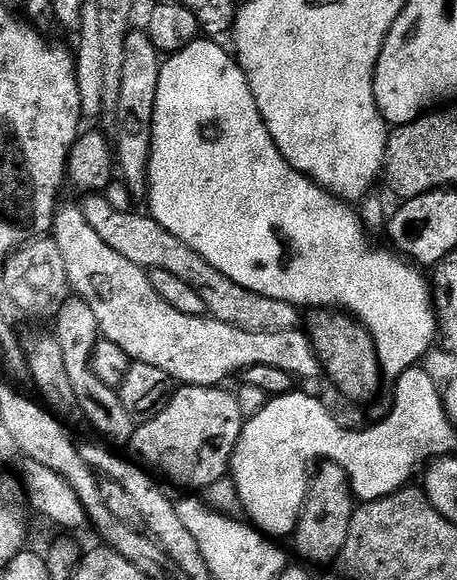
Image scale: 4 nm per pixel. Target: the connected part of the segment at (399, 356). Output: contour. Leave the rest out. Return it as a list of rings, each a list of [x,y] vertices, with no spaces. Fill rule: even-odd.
[[[198,37],[187,49],[176,51],[161,64],[161,94],[155,101],[155,117],[153,118],[153,140],[149,154],[149,186],[147,188],[148,210],[155,221],[167,229],[167,233],[175,233],[179,241],[183,241],[203,261],[207,261],[219,273],[231,277],[243,289],[251,289],[251,293],[259,293],[263,297],[271,297],[275,301],[287,301],[298,309],[340,309],[360,321],[371,333],[377,346],[377,356],[381,362],[382,372],[386,376],[396,377],[407,369],[418,366],[425,355],[435,347],[438,338],[438,317],[434,311],[434,302],[430,284],[420,270],[408,259],[392,249],[376,251],[374,240],[365,234],[358,212],[350,204],[336,199],[329,192],[317,186],[313,180],[299,173],[285,160],[283,153],[275,145],[263,117],[259,113],[259,105],[251,93],[251,85],[243,73],[240,62],[233,59],[220,47],[220,42],[209,37]]]

